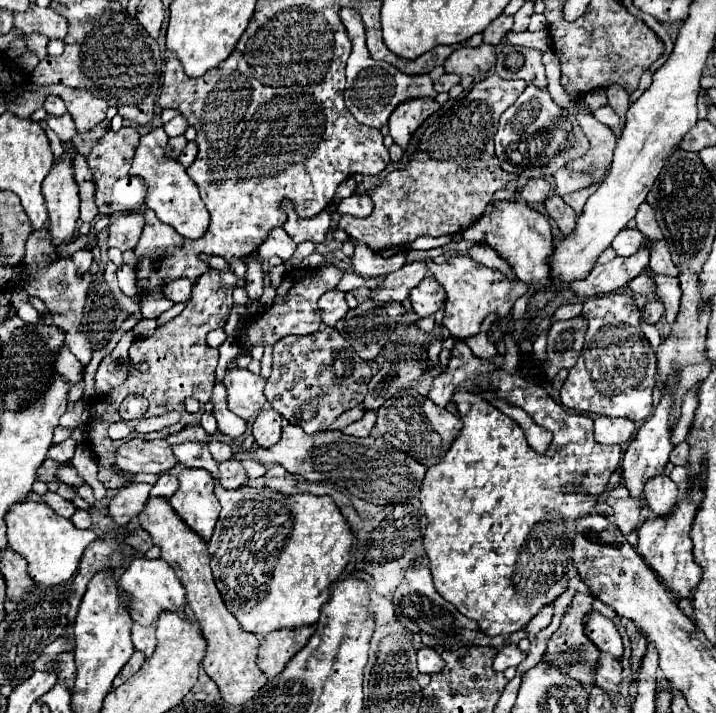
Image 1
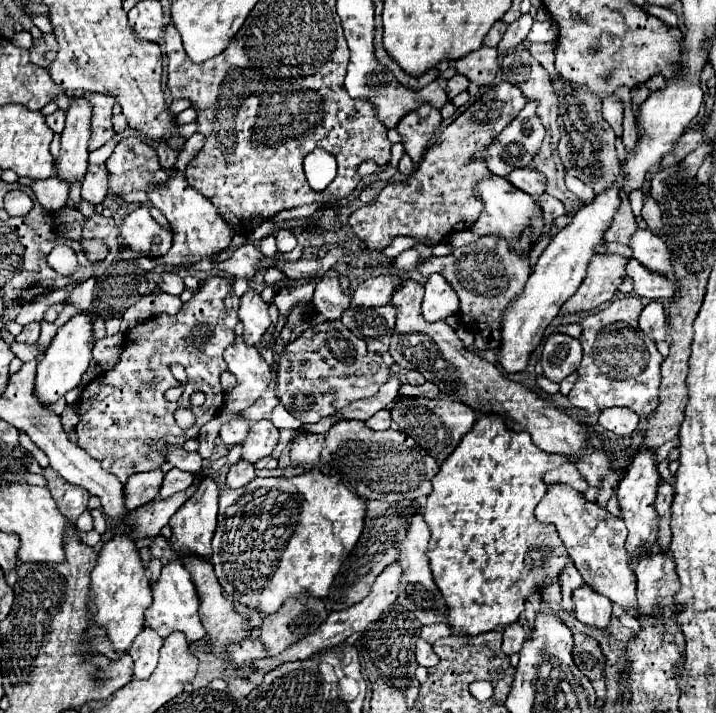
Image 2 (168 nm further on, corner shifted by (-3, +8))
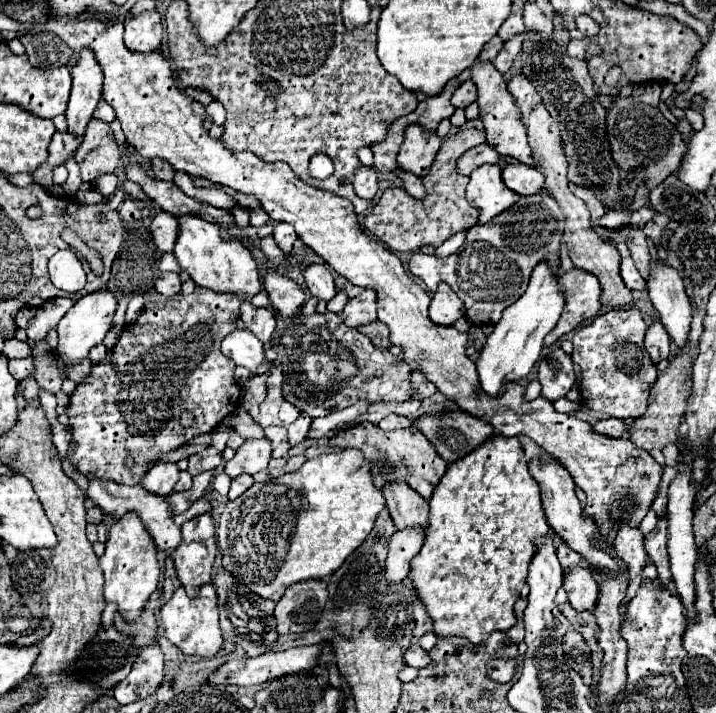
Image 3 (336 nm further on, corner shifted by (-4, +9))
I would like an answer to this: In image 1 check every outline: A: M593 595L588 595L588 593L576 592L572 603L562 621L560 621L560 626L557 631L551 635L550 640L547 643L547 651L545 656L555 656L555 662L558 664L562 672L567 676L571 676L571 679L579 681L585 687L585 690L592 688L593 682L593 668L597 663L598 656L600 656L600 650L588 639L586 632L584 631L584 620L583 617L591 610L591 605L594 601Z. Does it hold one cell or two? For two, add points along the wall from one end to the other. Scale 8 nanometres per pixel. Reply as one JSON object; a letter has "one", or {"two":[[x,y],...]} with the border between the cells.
{"A":"one"}

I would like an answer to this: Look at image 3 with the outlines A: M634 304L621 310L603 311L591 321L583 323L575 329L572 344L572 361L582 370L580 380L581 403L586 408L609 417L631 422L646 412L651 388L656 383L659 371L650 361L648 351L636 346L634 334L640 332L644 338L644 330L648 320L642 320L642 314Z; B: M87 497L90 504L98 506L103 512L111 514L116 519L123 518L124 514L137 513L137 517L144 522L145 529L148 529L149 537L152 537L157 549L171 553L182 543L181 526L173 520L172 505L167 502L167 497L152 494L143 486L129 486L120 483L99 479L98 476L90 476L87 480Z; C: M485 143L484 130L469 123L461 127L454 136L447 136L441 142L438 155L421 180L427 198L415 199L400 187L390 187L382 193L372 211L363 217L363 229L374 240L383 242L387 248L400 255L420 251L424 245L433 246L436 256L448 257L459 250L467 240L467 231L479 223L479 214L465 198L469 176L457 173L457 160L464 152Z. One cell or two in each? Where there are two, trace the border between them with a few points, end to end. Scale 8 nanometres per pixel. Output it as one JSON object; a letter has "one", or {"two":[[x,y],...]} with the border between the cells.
{"A":"one","B":"one","C":{"two":[[466,233],[464,231],[453,233],[435,248]]}}

